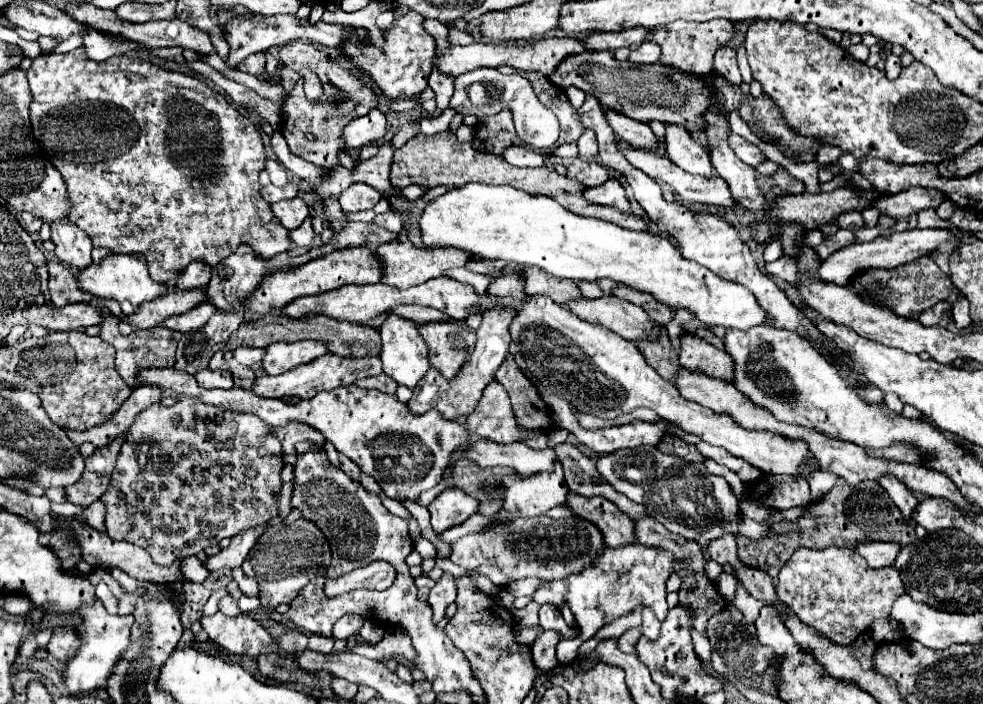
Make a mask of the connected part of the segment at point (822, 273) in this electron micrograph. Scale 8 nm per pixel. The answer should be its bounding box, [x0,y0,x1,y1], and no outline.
[818,229,956,285]

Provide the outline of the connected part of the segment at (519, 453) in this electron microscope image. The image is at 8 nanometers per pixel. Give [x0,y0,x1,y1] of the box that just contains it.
[464,441,558,475]

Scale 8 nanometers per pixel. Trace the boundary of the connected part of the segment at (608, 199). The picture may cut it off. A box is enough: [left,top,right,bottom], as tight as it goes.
[584,179,630,213]

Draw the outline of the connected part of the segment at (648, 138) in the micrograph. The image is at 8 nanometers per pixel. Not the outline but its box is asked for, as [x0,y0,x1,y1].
[608,111,658,151]

